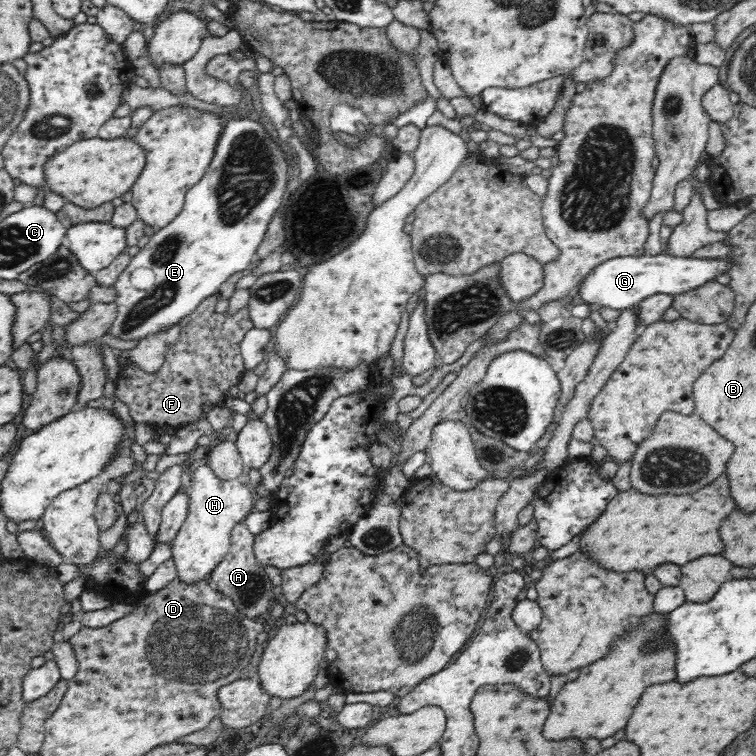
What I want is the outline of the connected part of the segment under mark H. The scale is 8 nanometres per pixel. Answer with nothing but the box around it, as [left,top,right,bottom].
[171,465,255,583]

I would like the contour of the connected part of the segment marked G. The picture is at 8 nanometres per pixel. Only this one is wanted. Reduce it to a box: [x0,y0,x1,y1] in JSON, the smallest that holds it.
[579,254,732,311]

